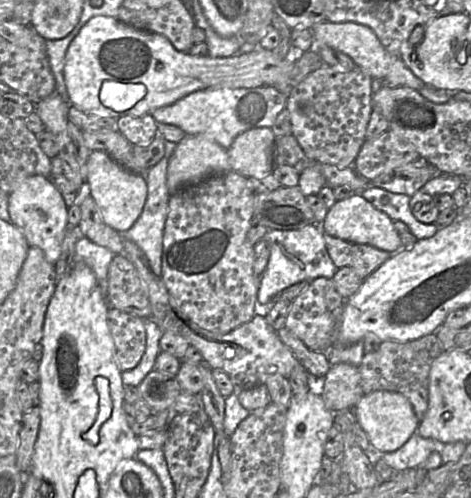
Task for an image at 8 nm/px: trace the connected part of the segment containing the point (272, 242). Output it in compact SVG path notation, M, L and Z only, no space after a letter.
M307 225L299 230L269 230L263 239L269 247L270 256L259 280L258 308L268 308L275 303L274 298L279 293L301 281L320 277L332 279L338 269L329 256L320 225Z

